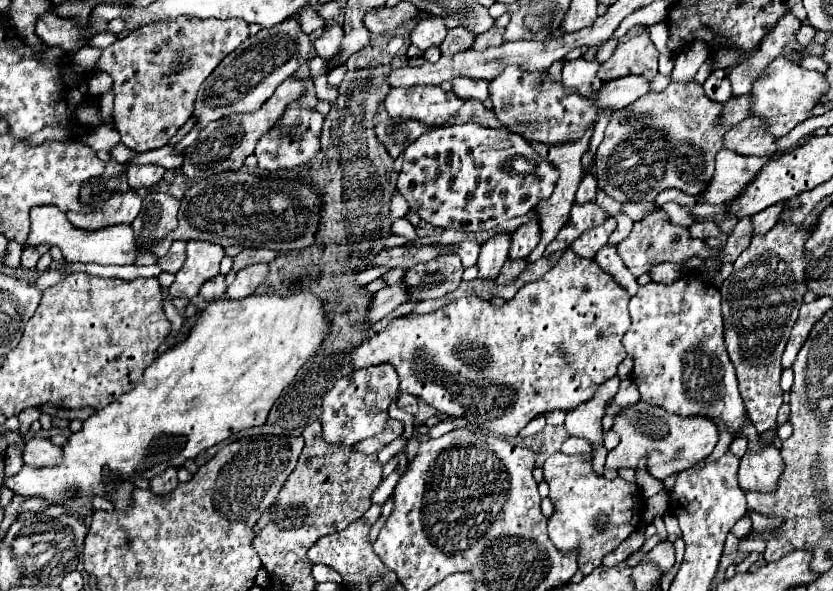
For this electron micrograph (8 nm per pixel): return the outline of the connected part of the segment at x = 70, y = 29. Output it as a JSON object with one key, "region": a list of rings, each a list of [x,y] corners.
{"region":[[[46,11],[44,15],[38,17],[36,25],[34,25],[36,35],[46,43],[46,45],[60,45],[62,49],[66,49],[68,53],[80,49],[82,45],[86,45],[86,41],[90,39],[90,31],[86,29],[84,35],[80,37],[80,31],[74,23],[74,19],[64,19],[54,15],[52,11]]]}

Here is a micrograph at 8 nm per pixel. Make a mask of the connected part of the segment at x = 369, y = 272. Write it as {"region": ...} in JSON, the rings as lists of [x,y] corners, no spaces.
{"region":[[[374,267],[371,269],[367,269],[357,274],[356,283],[358,285],[366,285],[381,277],[386,272],[388,272],[388,269],[383,267]]]}

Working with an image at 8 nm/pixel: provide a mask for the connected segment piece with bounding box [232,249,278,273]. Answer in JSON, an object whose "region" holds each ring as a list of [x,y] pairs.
{"region":[[[244,249],[240,255],[234,257],[234,265],[232,265],[232,271],[238,273],[240,269],[248,267],[248,265],[256,265],[256,263],[268,263],[276,257],[278,253],[276,251],[270,251],[270,249]]]}

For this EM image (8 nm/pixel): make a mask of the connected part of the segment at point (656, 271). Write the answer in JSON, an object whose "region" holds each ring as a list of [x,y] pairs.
{"region":[[[658,263],[656,267],[652,267],[650,277],[652,281],[660,281],[660,283],[674,283],[678,277],[682,277],[682,263]]]}

